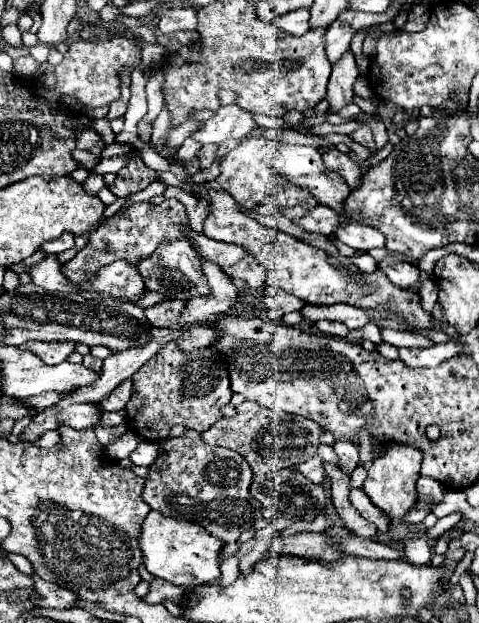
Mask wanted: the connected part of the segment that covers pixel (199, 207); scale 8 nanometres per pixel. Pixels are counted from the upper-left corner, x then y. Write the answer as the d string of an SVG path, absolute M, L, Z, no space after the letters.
M169 186L163 195L166 199L175 198L180 203L183 203L191 228L198 233L203 233L203 223L209 212L209 203L207 201L197 199L174 186Z

